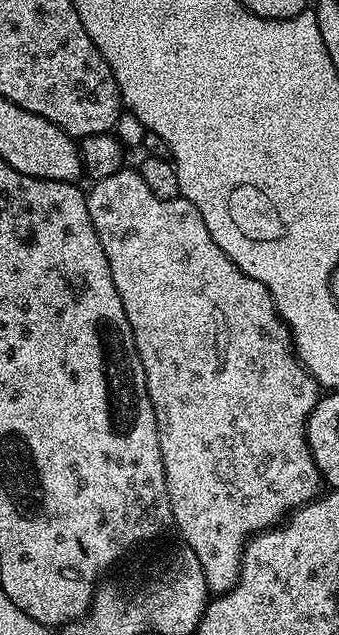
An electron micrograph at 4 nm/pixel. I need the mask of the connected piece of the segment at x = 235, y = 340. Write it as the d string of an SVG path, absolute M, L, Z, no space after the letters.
M131 167L117 171L117 175L109 175L109 179L96 181L90 187L92 189L87 193L89 219L93 219L93 227L97 231L97 239L101 239L105 259L109 259L113 287L117 287L117 295L121 295L121 303L133 331L141 367L145 367L145 383L157 419L161 459L171 500L171 520L174 528L179 528L179 533L183 536L182 544L191 549L201 562L201 571L205 571L208 590L215 595L227 593L239 577L239 565L243 562L243 549L248 541L256 533L278 526L296 509L315 500L320 492L319 469L313 463L307 446L307 420L313 407L319 402L321 386L300 363L295 347L291 344L291 333L287 324L279 318L271 292L261 283L257 283L257 279L249 279L249 275L245 275L245 271L236 267L233 259L229 259L229 255L225 255L225 251L221 251L221 247L213 243L209 227L205 227L205 219L201 219L201 211L197 211L193 203L189 203L182 195L171 201L157 199L157 195L153 195L153 191L145 187L145 179L141 179L141 175Z

